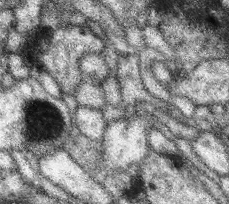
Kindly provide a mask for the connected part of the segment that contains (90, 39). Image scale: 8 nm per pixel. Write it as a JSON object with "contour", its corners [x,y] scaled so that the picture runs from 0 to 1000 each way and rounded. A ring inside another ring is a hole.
{"contour":[[[279,118],[262,137],[218,157],[214,176],[175,176],[175,221],[166,221],[166,181],[140,196],[135,221],[118,221],[131,314],[166,319],[183,343],[201,343],[218,373],[262,422],[271,456],[323,466],[332,426],[349,417],[362,387],[362,353],[349,343],[345,294],[358,270],[384,260],[445,260],[454,211],[419,157],[393,137],[349,123]]]}

